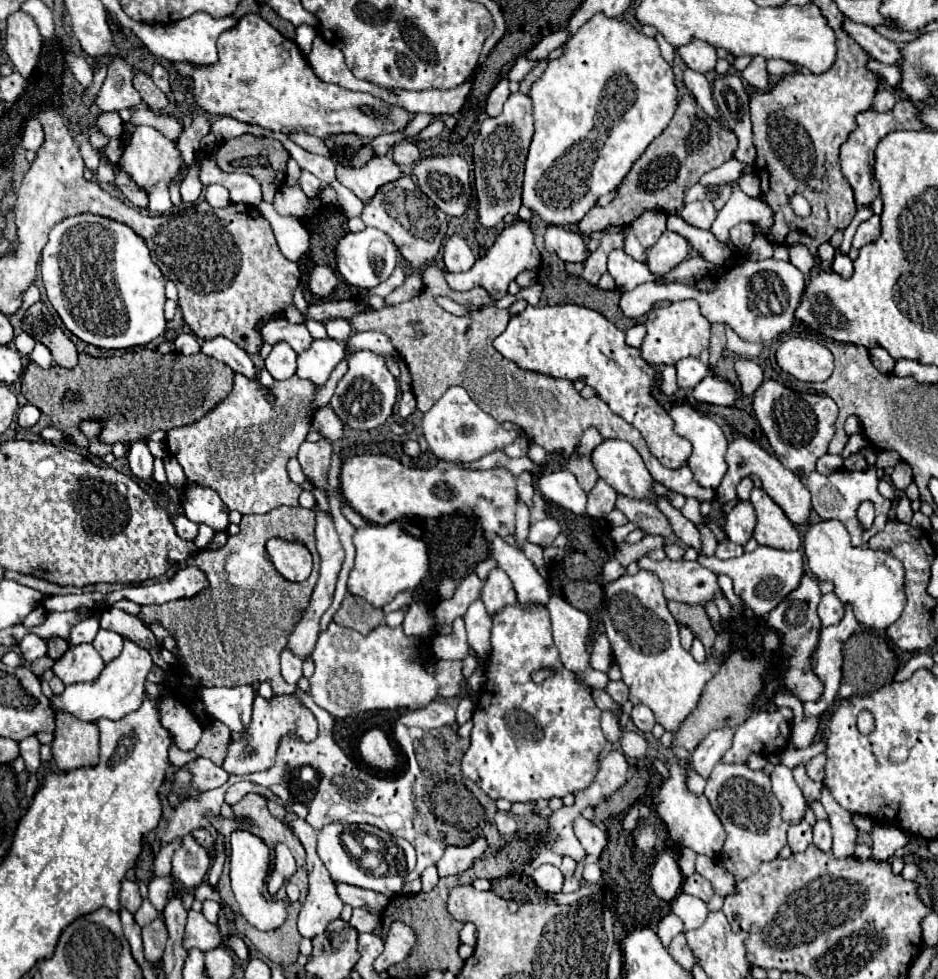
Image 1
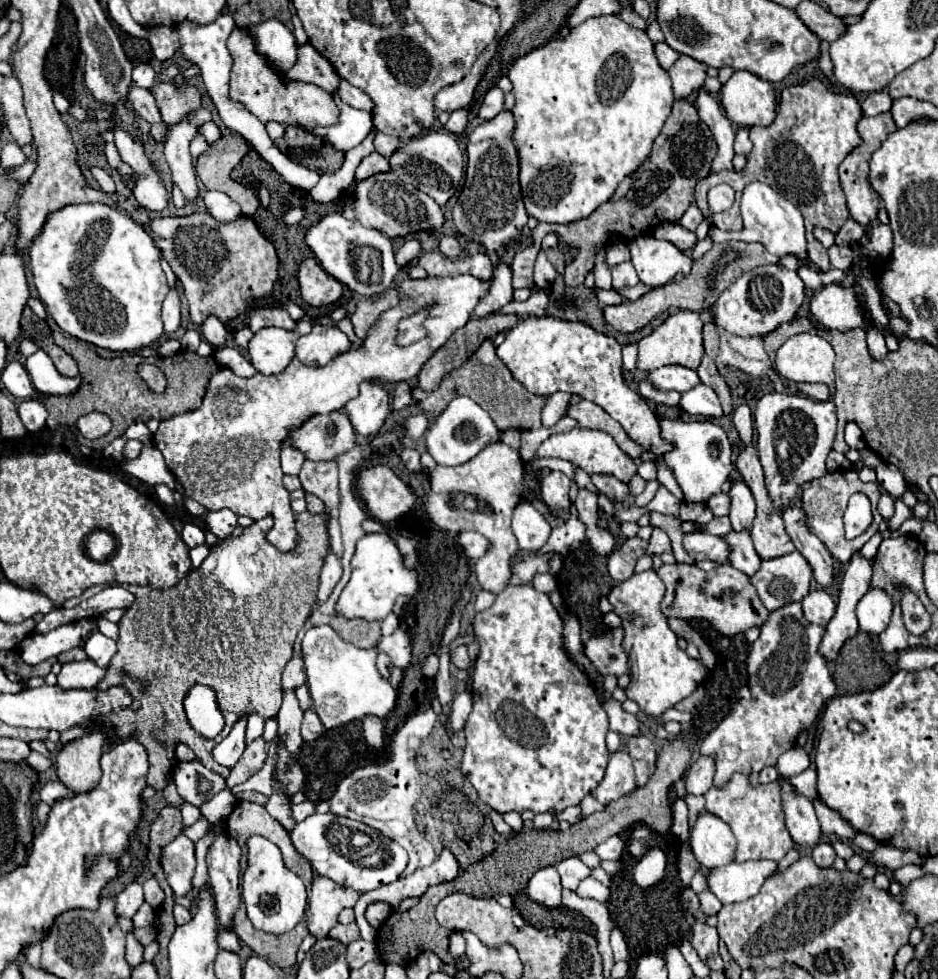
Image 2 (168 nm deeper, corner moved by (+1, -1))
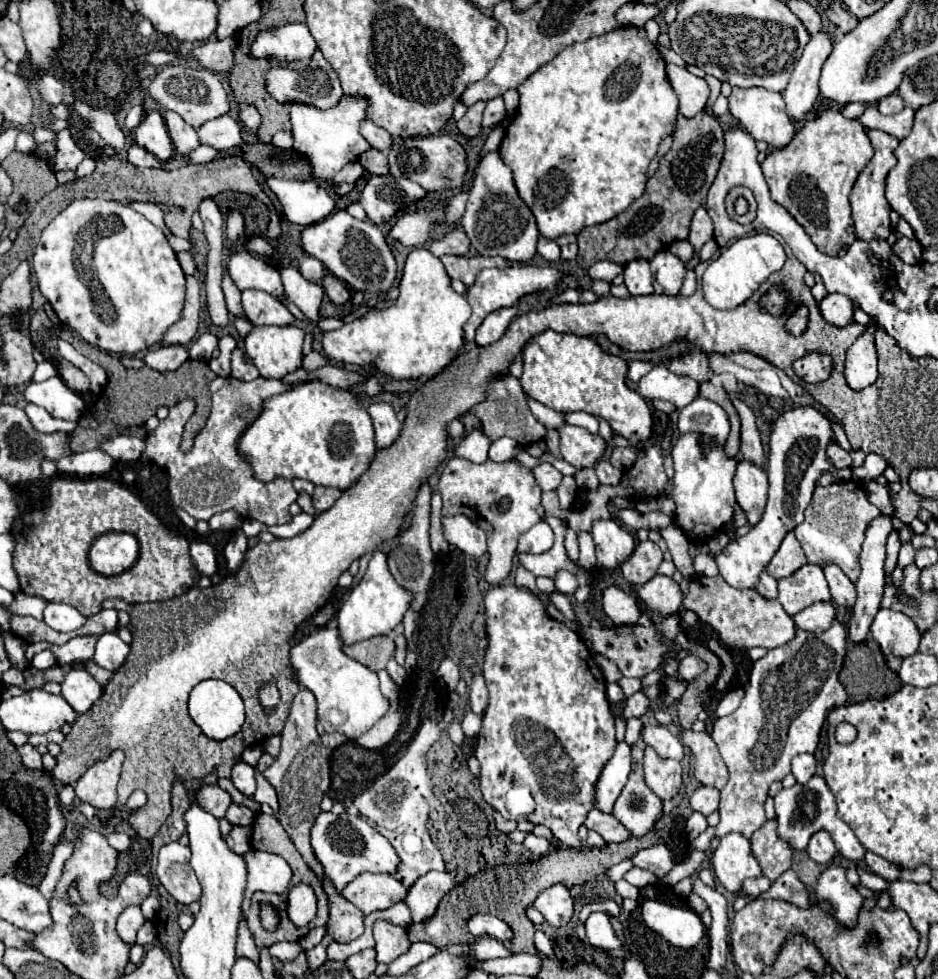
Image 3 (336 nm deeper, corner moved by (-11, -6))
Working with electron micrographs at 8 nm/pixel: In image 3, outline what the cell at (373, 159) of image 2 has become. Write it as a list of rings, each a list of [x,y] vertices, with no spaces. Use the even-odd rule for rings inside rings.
[[[366,150],[362,156],[360,156],[360,164],[364,166],[366,172],[374,174],[374,176],[386,176],[388,174],[388,158],[380,152],[380,150]]]

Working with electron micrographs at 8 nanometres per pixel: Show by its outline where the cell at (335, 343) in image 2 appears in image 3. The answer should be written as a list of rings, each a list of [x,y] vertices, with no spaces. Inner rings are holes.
[[[414,248],[406,258],[406,266],[400,282],[400,296],[396,304],[382,312],[370,312],[366,318],[356,318],[354,322],[344,324],[340,330],[324,332],[322,348],[324,354],[332,360],[340,360],[356,366],[376,364],[378,372],[388,374],[392,378],[430,378],[442,372],[464,346],[462,326],[468,318],[470,318],[470,306],[462,294],[456,294],[450,288],[450,278],[440,258],[432,256],[426,248]]]

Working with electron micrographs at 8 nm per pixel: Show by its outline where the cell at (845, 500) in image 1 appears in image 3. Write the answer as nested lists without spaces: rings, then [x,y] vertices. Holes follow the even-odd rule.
[[[850,480],[844,484],[832,482],[826,488],[818,484],[814,490],[812,504],[806,510],[806,518],[800,526],[794,528],[794,534],[800,540],[808,562],[818,566],[826,562],[834,562],[846,572],[846,576],[852,582],[856,582],[860,574],[858,556],[864,542],[864,530],[868,528],[868,522],[876,518],[876,514],[880,514],[880,510],[868,502],[864,486],[860,482],[856,480]]]

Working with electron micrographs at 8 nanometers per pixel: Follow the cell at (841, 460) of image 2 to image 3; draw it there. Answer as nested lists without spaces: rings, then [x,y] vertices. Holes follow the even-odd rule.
[[[832,444],[826,454],[836,468],[850,468],[852,466],[852,456],[848,452],[844,452],[838,444]]]

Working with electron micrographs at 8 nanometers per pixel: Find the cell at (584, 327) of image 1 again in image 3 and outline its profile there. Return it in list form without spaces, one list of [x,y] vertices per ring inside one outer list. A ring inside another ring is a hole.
[[[544,330],[534,336],[522,350],[524,370],[520,376],[522,390],[558,412],[588,412],[610,422],[612,430],[636,446],[642,446],[654,434],[654,420],[648,402],[626,386],[628,364],[620,356],[606,354],[590,336],[558,334]]]

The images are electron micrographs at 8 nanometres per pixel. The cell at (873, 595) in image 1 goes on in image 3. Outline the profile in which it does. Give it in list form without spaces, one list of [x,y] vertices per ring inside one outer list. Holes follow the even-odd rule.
[[[880,608],[870,626],[870,634],[880,644],[884,656],[896,654],[906,658],[918,652],[918,628],[902,612]]]

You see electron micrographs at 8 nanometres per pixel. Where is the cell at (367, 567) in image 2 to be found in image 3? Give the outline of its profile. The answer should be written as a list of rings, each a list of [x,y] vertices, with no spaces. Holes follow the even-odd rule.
[[[376,550],[374,556],[370,558],[368,570],[362,578],[362,582],[350,592],[348,600],[342,604],[340,612],[338,612],[338,630],[342,636],[344,644],[354,644],[372,636],[382,636],[382,634],[390,634],[400,622],[404,612],[408,610],[412,602],[412,594],[408,590],[404,590],[390,574],[388,570],[388,562],[386,562],[386,554]]]

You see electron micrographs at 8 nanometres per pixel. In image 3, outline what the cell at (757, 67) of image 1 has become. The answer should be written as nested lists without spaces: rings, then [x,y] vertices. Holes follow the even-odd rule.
[[[732,88],[732,94],[728,96],[728,100],[730,100],[730,114],[744,126],[744,130],[754,140],[766,140],[770,142],[770,146],[782,148],[794,138],[796,128],[792,126],[792,120],[786,114],[782,94],[770,92],[764,88]]]

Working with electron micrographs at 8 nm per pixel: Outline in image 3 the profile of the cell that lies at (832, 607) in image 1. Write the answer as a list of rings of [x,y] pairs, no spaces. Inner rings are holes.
[[[816,602],[794,616],[794,624],[808,632],[824,632],[836,620],[836,606],[832,602]]]

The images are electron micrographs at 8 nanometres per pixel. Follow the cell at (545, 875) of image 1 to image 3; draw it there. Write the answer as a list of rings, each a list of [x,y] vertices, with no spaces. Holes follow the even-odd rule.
[[[564,884],[546,888],[534,900],[534,908],[540,910],[542,916],[546,918],[546,922],[552,926],[568,924],[568,920],[572,918],[572,904],[574,904],[574,900],[570,896],[568,886],[564,886]]]

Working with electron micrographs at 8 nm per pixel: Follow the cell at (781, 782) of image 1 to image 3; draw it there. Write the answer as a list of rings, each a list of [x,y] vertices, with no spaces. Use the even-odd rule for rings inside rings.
[[[820,830],[816,834],[812,834],[808,846],[806,846],[808,856],[818,862],[818,864],[830,864],[836,856],[836,846],[832,842],[832,836],[826,830]]]

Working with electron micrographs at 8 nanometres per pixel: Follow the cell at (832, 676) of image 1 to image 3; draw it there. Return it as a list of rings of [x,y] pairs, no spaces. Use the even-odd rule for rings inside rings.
[[[880,516],[876,518],[868,530],[866,530],[866,540],[862,544],[862,554],[860,554],[860,566],[862,572],[856,580],[856,604],[850,610],[850,622],[848,622],[848,640],[850,642],[862,642],[868,636],[868,628],[872,624],[872,618],[876,616],[876,612],[880,610],[880,602],[882,602],[882,590],[884,590],[884,560],[886,560],[886,538],[892,530],[892,522],[888,516]]]

